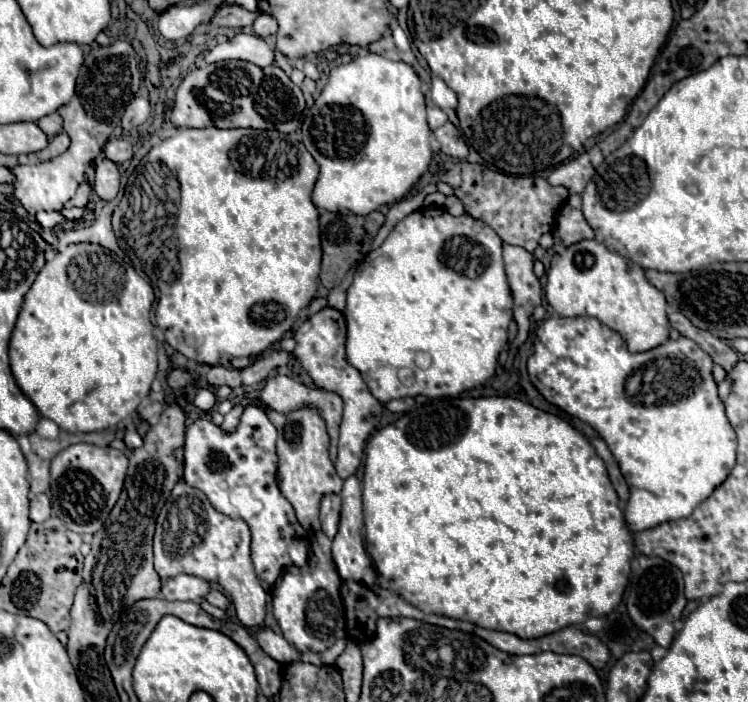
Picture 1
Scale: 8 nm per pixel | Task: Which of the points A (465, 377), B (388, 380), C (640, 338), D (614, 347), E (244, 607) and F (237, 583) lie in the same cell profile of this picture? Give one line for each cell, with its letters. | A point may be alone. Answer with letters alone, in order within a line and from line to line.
A B
C
D
E F

